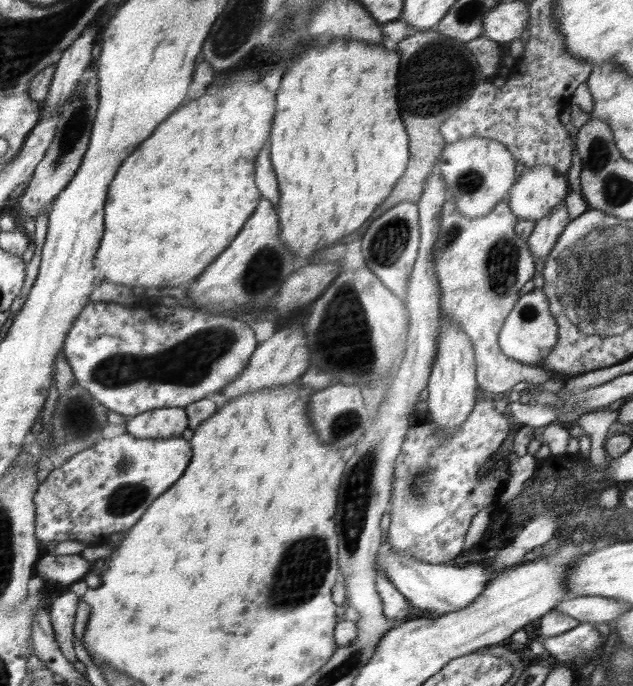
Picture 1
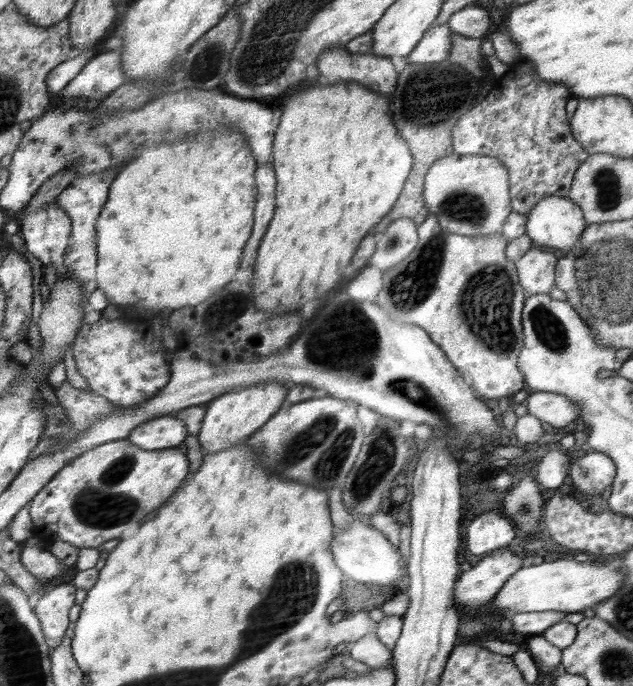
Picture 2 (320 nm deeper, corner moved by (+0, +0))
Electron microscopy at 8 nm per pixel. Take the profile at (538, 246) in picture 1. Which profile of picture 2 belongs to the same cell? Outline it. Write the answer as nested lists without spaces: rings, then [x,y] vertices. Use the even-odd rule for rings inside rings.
[[[530,248],[515,264],[519,283],[526,296],[549,293],[555,287],[555,272],[559,255],[543,252],[541,248]]]

